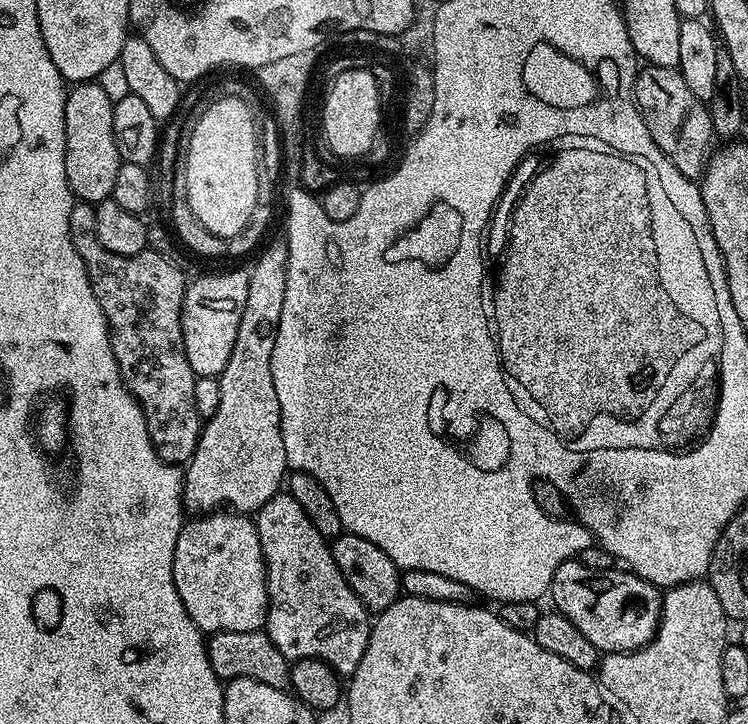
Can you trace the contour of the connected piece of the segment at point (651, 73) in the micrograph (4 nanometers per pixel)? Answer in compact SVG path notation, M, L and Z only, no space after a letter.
M641 67L636 73L632 97L636 99L642 122L646 122L646 130L650 130L650 138L654 138L658 150L662 150L682 174L699 179L712 150L710 144L714 141L714 133L707 105L691 93L682 74L675 68Z

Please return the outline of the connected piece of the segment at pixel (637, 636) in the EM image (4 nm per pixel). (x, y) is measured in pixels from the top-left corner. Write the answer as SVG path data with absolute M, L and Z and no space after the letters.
M579 559L564 561L554 571L551 598L556 603L555 611L570 618L601 654L636 652L652 640L660 624L661 589L635 572L616 566L610 570L590 570Z

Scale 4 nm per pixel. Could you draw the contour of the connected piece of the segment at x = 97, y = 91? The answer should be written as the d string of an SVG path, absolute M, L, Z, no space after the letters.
M97 82L72 84L68 88L66 118L64 119L66 126L66 182L76 200L84 200L93 206L101 204L111 197L114 190L114 177L118 175L122 163L118 154L118 146L114 142L114 110L112 106L113 102L109 95Z

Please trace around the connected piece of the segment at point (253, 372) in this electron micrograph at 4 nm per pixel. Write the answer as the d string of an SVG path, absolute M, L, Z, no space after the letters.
M280 242L270 245L264 253L262 252L255 257L256 265L248 272L246 306L242 306L242 322L238 322L238 338L234 338L230 362L226 362L218 377L222 386L218 410L201 427L198 446L183 469L182 503L192 514L207 514L217 510L254 514L281 491L286 473L289 471L286 446L282 442L278 394L274 390L274 374L270 374L270 354L274 354L274 338L278 334L278 322L282 318L282 302L286 302L288 246L287 243Z

